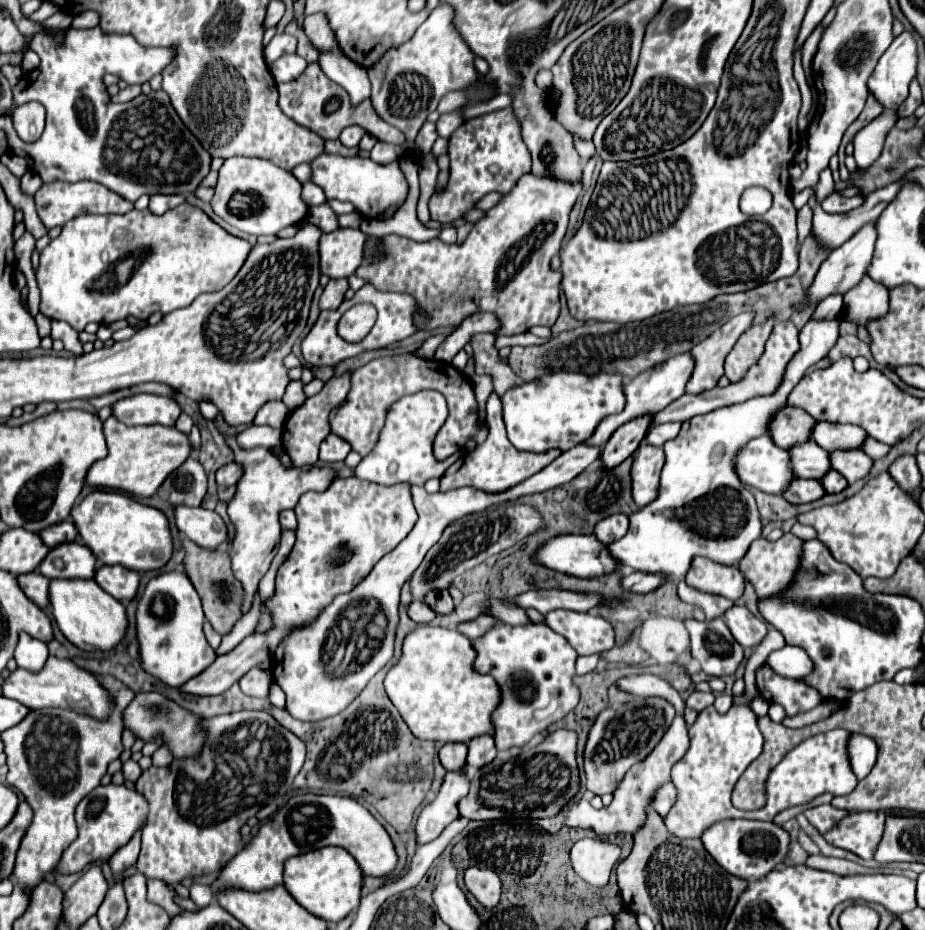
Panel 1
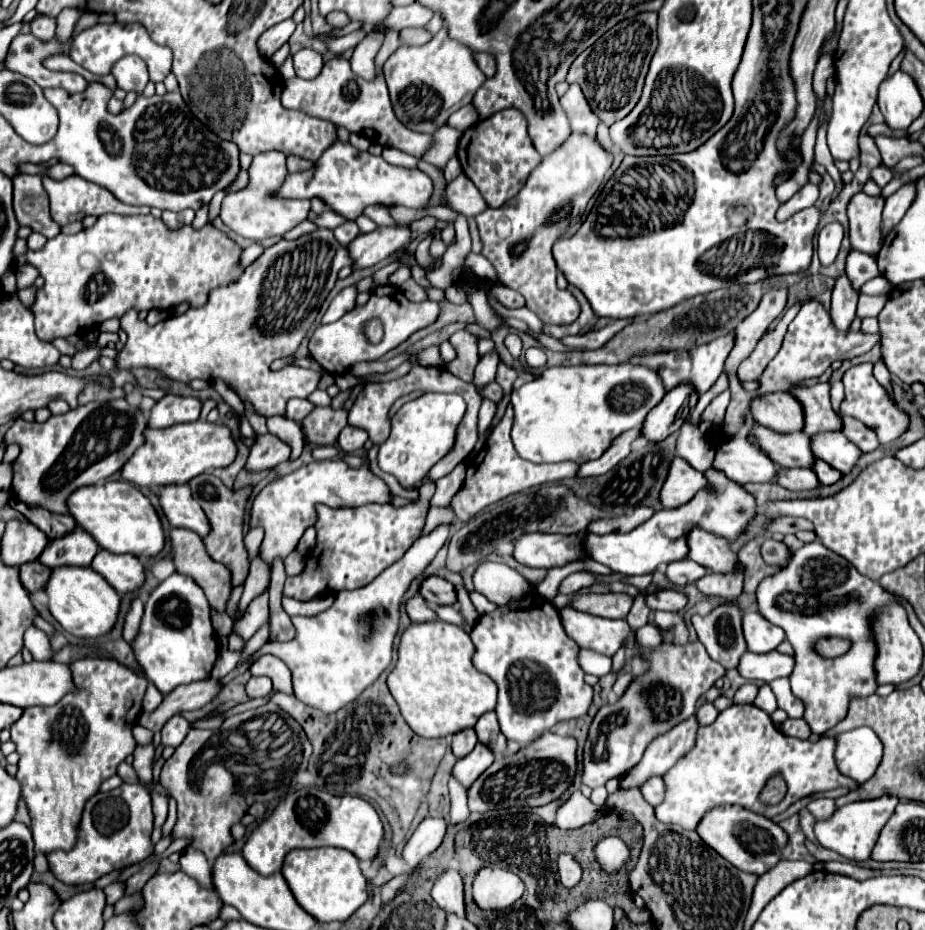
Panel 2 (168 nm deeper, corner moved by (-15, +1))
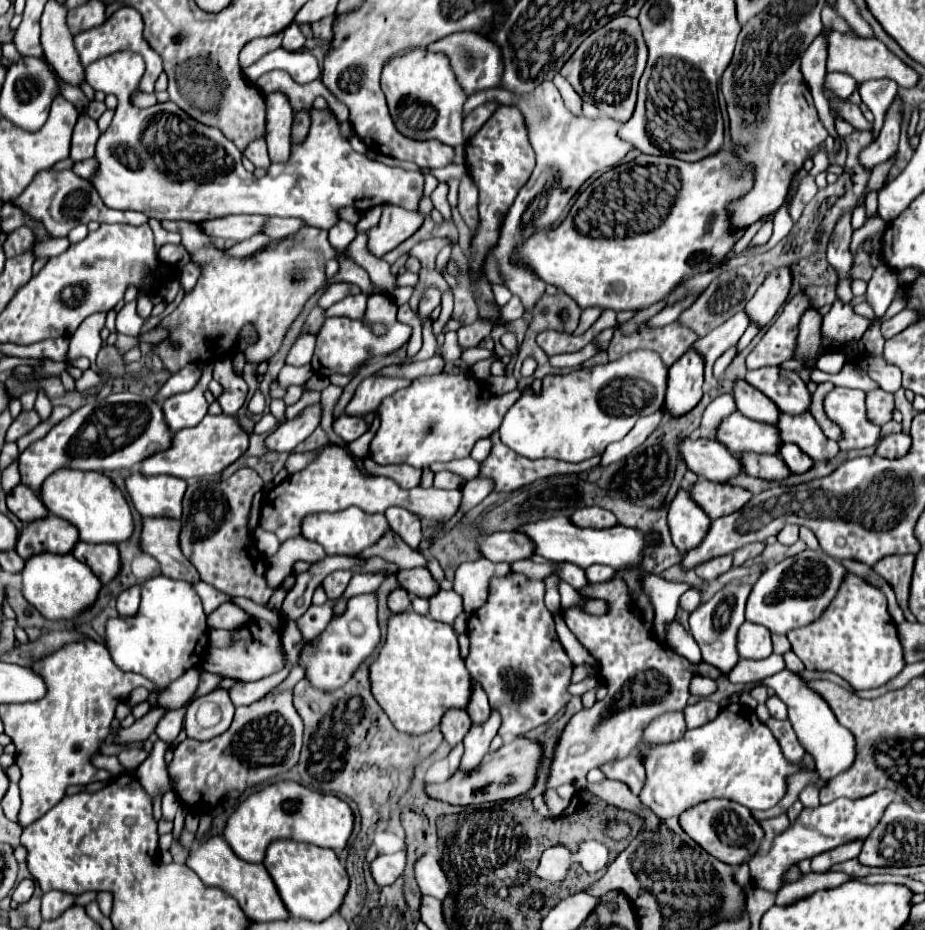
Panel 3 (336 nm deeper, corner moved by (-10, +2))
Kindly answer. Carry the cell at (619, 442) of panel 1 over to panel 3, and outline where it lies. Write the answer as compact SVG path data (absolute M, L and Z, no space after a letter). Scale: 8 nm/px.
M687 350L671 368L667 382L665 410L673 416L687 414L703 396L703 356Z

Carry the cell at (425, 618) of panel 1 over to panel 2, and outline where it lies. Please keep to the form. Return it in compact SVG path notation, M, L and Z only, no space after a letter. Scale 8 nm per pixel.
M414 597L414 599L406 601L406 611L408 611L410 619L416 621L416 623L426 623L426 621L434 621L436 619L434 609L422 597Z

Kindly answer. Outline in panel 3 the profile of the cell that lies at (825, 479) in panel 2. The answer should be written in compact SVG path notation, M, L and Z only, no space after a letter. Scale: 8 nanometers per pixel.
M783 442L783 446L779 446L779 456L787 464L787 468L791 472L797 472L797 474L801 474L801 472L805 472L813 466L813 460L807 454L803 454L799 450L799 446L795 446L795 444L785 444Z

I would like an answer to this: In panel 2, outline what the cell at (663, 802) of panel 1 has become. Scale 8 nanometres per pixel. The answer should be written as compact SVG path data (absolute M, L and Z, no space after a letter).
M652 777L642 785L642 795L644 799L656 807L656 803L660 803L660 799L664 799L664 779L662 777Z

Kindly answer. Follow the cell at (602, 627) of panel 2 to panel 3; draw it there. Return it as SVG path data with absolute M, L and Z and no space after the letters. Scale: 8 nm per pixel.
M627 566L627 570L615 570L613 578L609 578L607 582L583 586L579 590L579 594L585 600L597 598L597 600L603 600L603 602L609 604L609 612L605 616L591 616L591 614L583 612L579 606L571 606L571 608L563 610L563 620L569 626L569 630L583 644L583 648L595 658L599 682L607 686L607 696L601 702L595 702L593 708L573 714L571 720L567 722L567 726L563 728L563 732L557 740L555 752L553 752L553 762L551 762L549 778L545 782L545 790L557 788L565 782L575 784L577 790L583 790L587 786L585 774L591 768L597 768L601 762L609 762L609 760L623 758L623 756L631 754L633 748L637 746L637 742L641 740L645 726L653 718L657 718L659 714L665 714L667 710L683 710L687 706L691 678L695 678L695 676L719 678L721 676L719 670L715 670L713 666L709 666L705 662L693 666L689 660L675 654L675 650L671 650L669 646L663 646L661 642L657 642L653 638L651 630L653 630L655 608L651 604L651 598L643 590L643 580L645 580L647 574L649 572L643 566L637 566L635 570L631 570L631 566Z

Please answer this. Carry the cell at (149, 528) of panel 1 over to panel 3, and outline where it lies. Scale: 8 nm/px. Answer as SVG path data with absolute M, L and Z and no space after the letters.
M55 470L47 482L43 482L43 490L39 490L39 498L49 510L67 522L71 522L79 530L79 540L91 544L117 544L131 536L133 532L133 516L127 500L119 492L119 488L107 478L103 472L83 472L83 470Z

